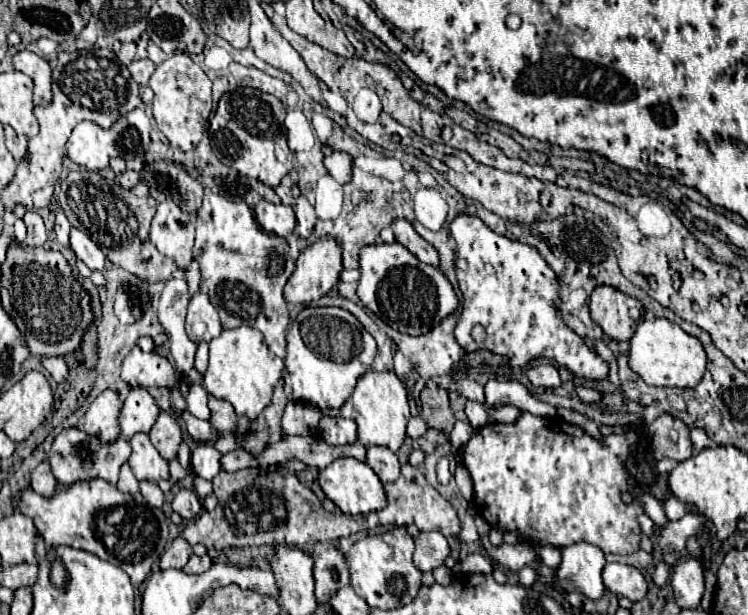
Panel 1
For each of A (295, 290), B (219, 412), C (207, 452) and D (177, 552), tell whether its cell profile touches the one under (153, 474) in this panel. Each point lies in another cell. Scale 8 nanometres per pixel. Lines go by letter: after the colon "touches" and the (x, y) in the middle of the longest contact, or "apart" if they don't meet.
A: apart
B: apart
C: apart
D: apart

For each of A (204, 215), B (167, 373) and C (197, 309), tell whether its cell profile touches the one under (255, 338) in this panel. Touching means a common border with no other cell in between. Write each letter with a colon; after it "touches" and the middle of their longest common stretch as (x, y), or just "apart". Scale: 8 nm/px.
A: touches (252, 328)
B: apart
C: touches (215, 336)

